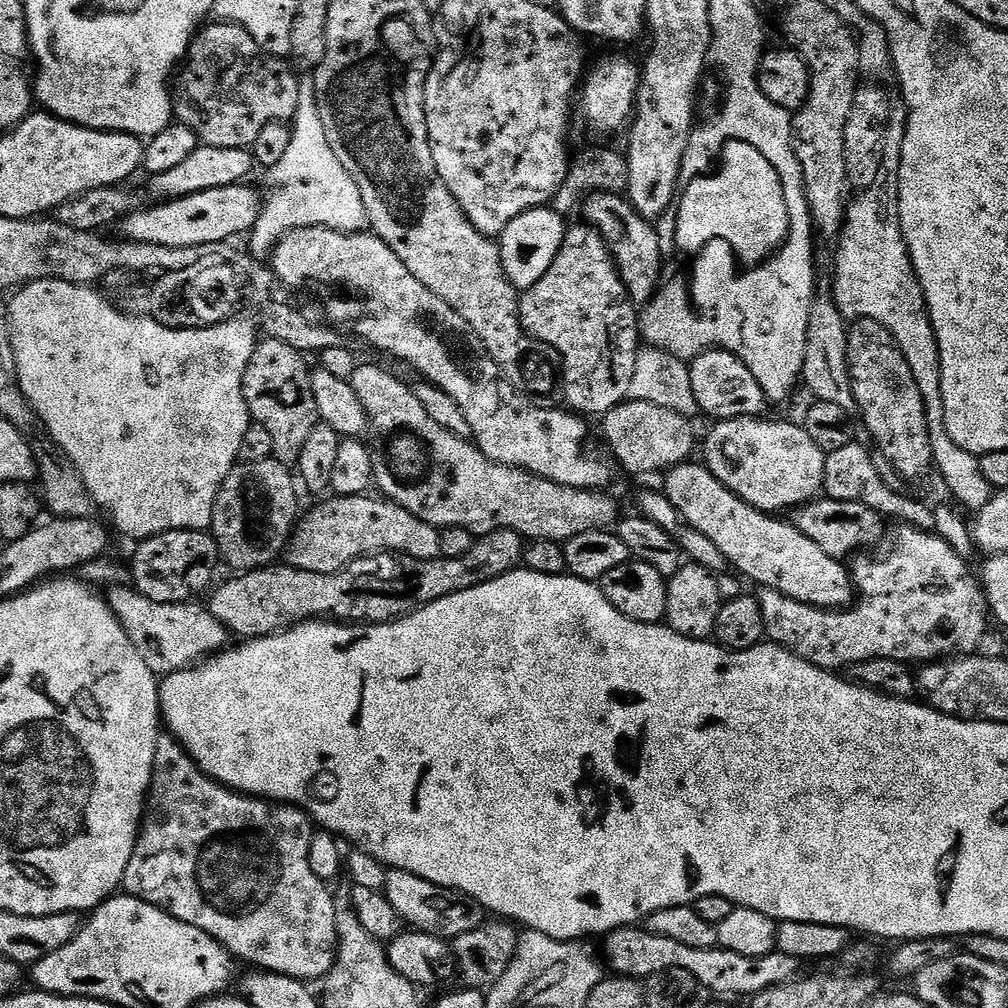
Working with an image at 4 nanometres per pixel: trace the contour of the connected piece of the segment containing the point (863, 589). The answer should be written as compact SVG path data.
M907 526L897 527L896 537L892 540L892 545L885 550L881 556L868 556L872 554L860 554L851 561L850 571L854 581L855 591L858 593L859 600L843 610L829 610L826 608L815 608L809 604L798 602L794 598L786 598L786 594L778 594L769 588L760 588L758 599L760 609L764 618L764 631L767 639L771 643L778 644L788 652L792 652L798 658L810 662L815 668L826 668L829 670L850 670L858 662L866 662L870 658L890 658L903 664L912 666L923 666L933 662L939 662L949 658L959 658L962 656L971 656L977 651L982 642L982 638L990 631L990 611L988 609L988 600L984 594L984 587L978 579L977 573L968 569L968 560L952 549L952 546L936 535L935 532L922 532L917 528Z

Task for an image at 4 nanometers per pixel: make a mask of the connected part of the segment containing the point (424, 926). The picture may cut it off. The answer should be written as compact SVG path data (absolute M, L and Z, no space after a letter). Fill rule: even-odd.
M391 869L383 893L409 929L434 934L449 942L462 934L470 934L470 930L478 930L486 922L484 907L474 898L457 892L455 888L426 882L426 878L418 878L406 870Z

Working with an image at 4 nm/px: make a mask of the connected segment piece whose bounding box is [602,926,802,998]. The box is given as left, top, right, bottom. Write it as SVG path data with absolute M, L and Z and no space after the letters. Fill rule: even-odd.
M644 926L616 928L603 937L604 956L608 959L607 967L617 976L647 981L654 974L662 974L666 970L686 970L694 974L701 989L713 992L716 996L757 996L762 990L770 990L779 984L797 979L802 968L801 961L795 960L790 954L774 951L758 958L746 958L742 954L734 954L734 950L722 947L695 948L683 942L673 942L670 938L662 938L662 934L649 932Z

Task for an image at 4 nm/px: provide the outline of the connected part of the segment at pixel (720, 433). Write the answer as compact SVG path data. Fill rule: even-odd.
M739 416L733 420L722 420L713 423L708 437L703 437L703 463L734 494L738 494L750 506L760 512L769 514L784 514L784 511L795 510L817 499L824 486L824 457L825 453L810 438L810 434L799 423L783 424L780 420L768 420L758 416Z

